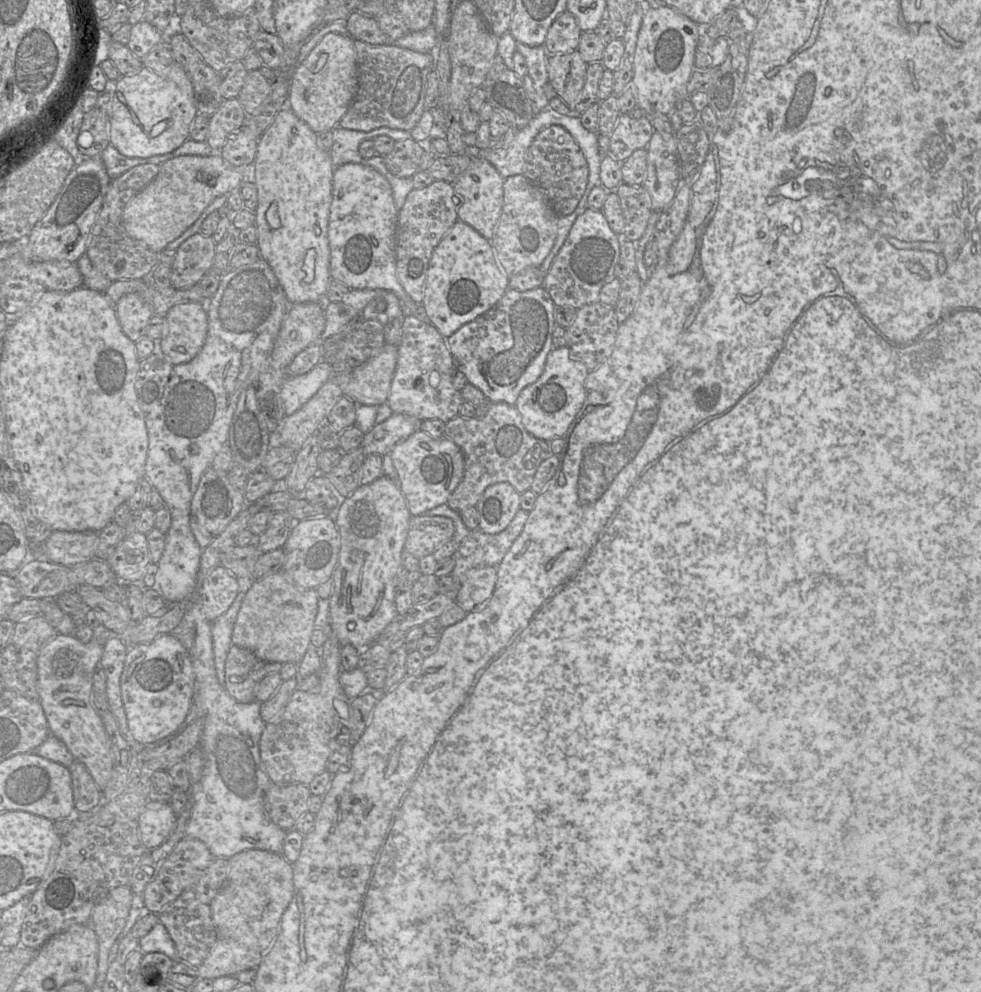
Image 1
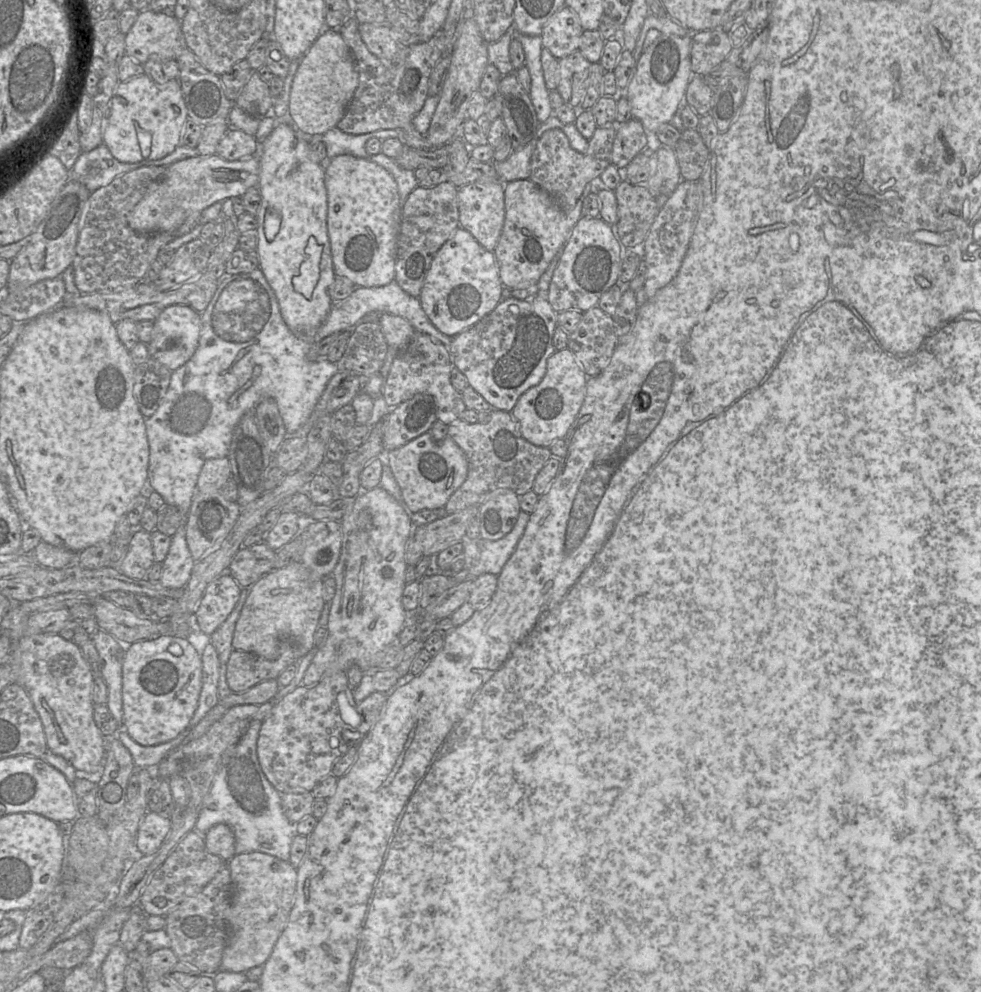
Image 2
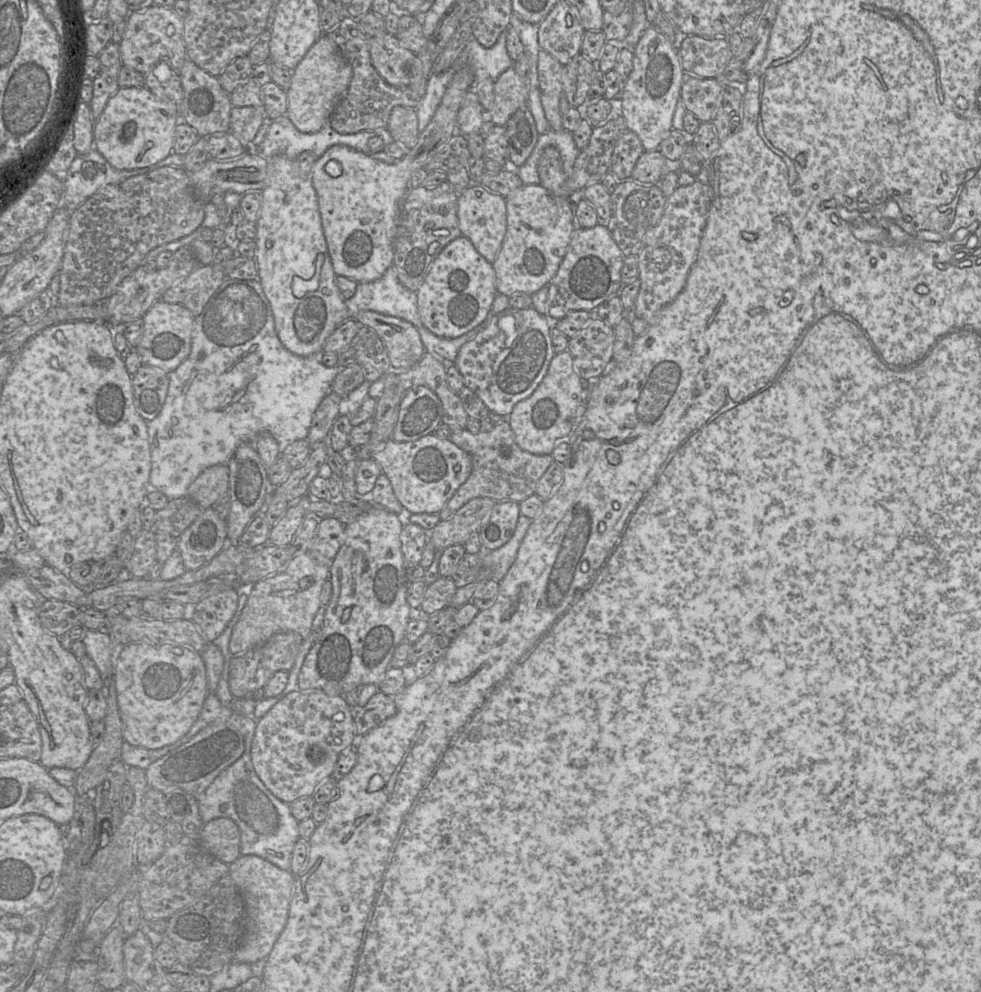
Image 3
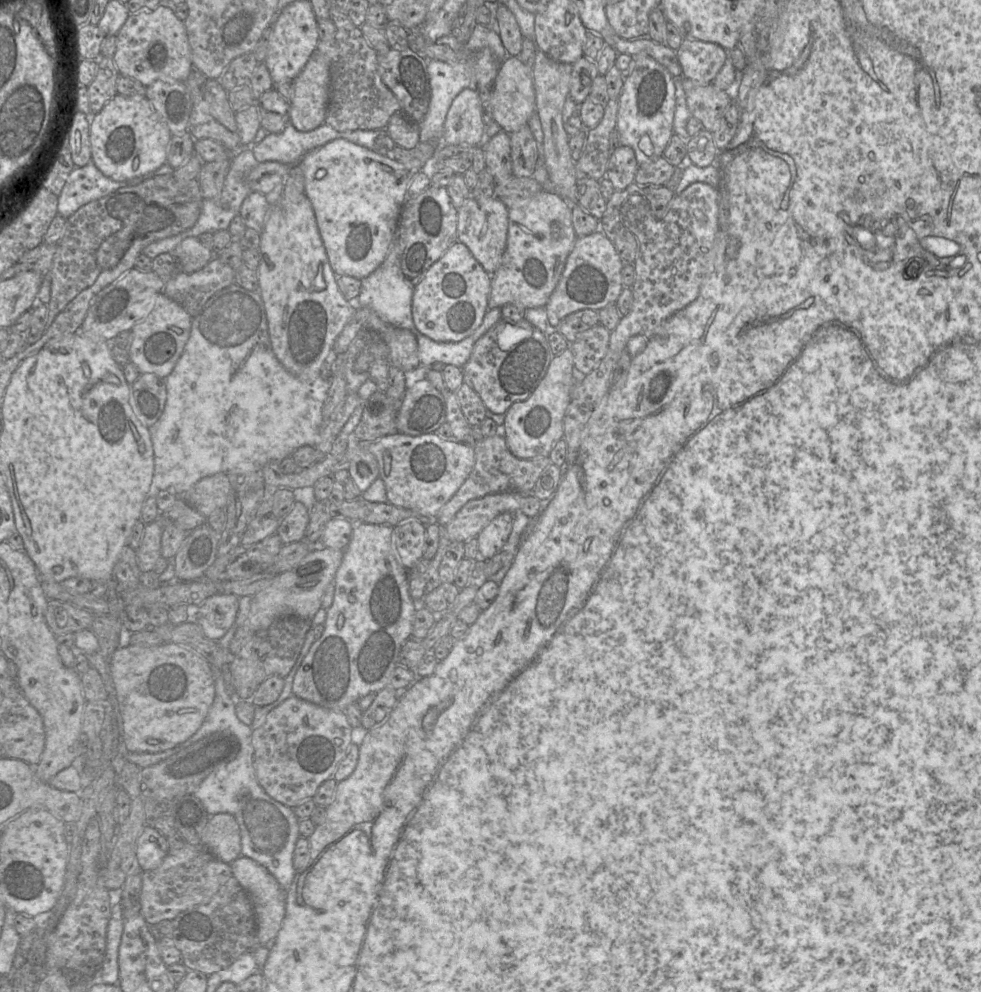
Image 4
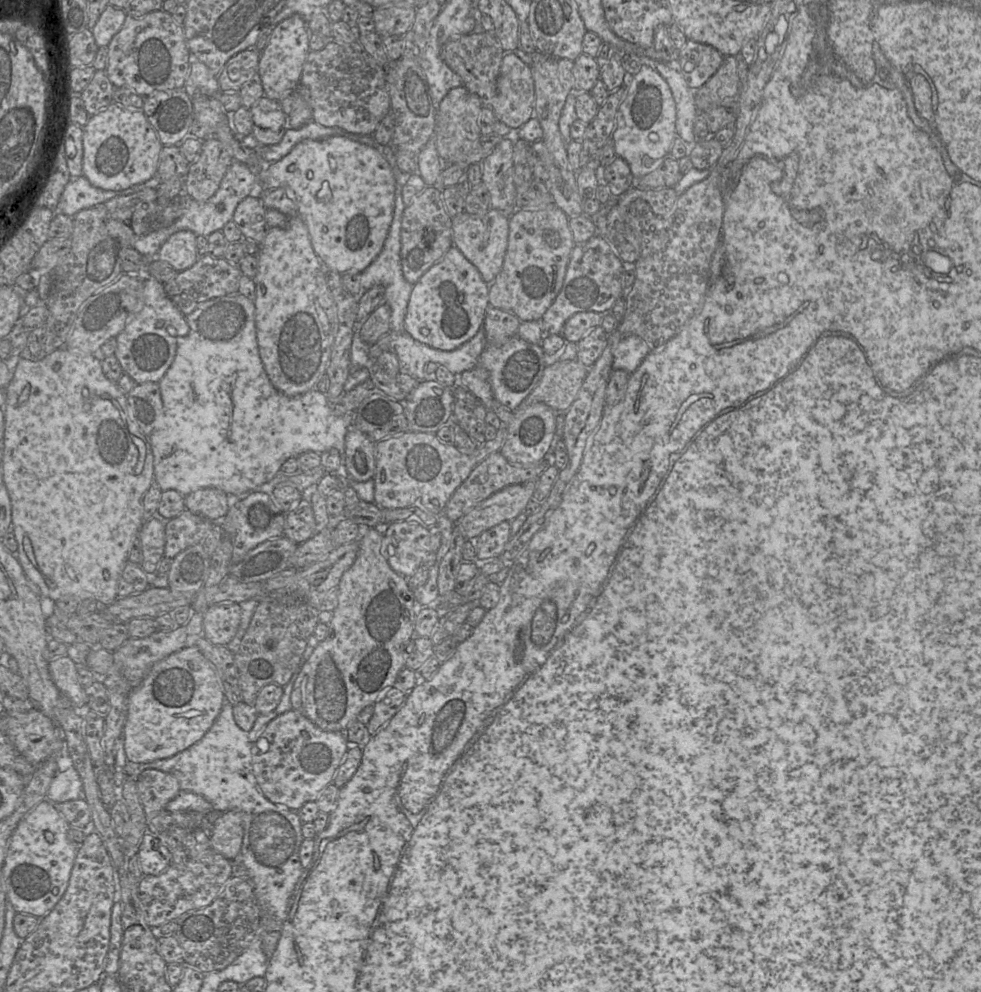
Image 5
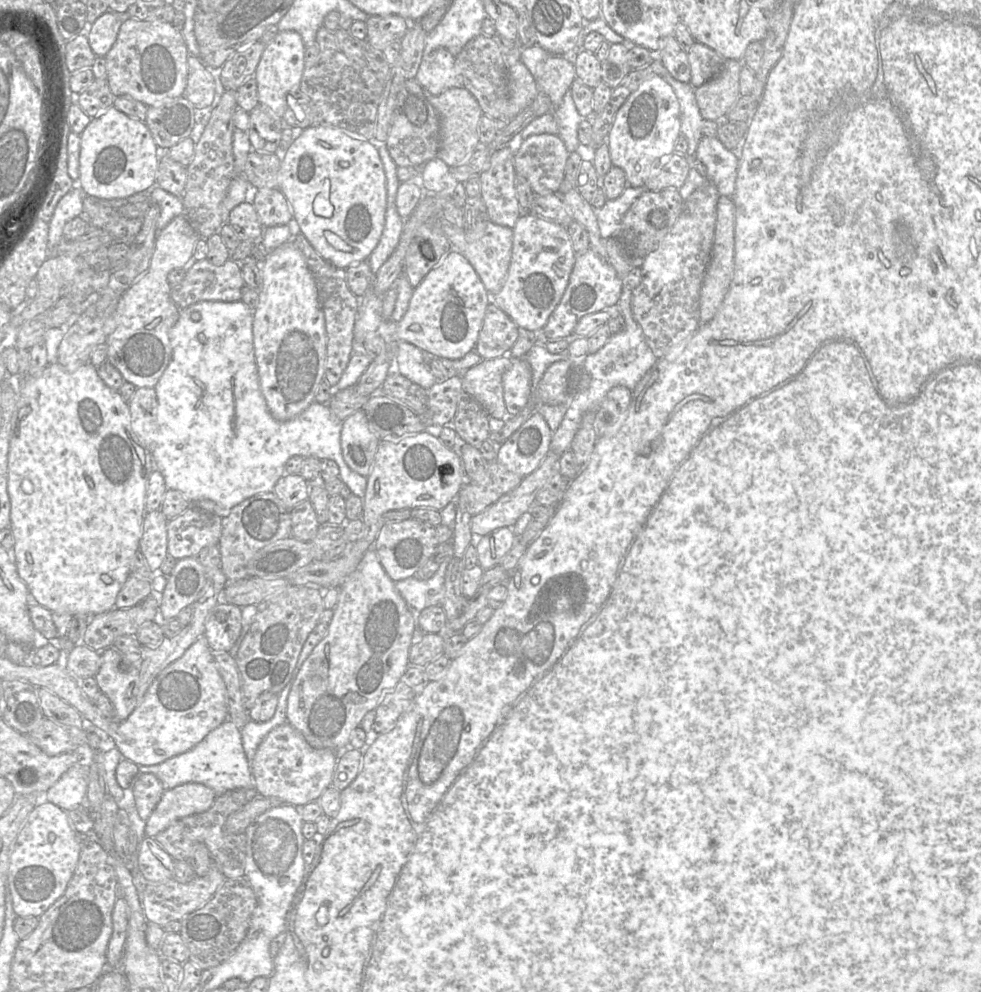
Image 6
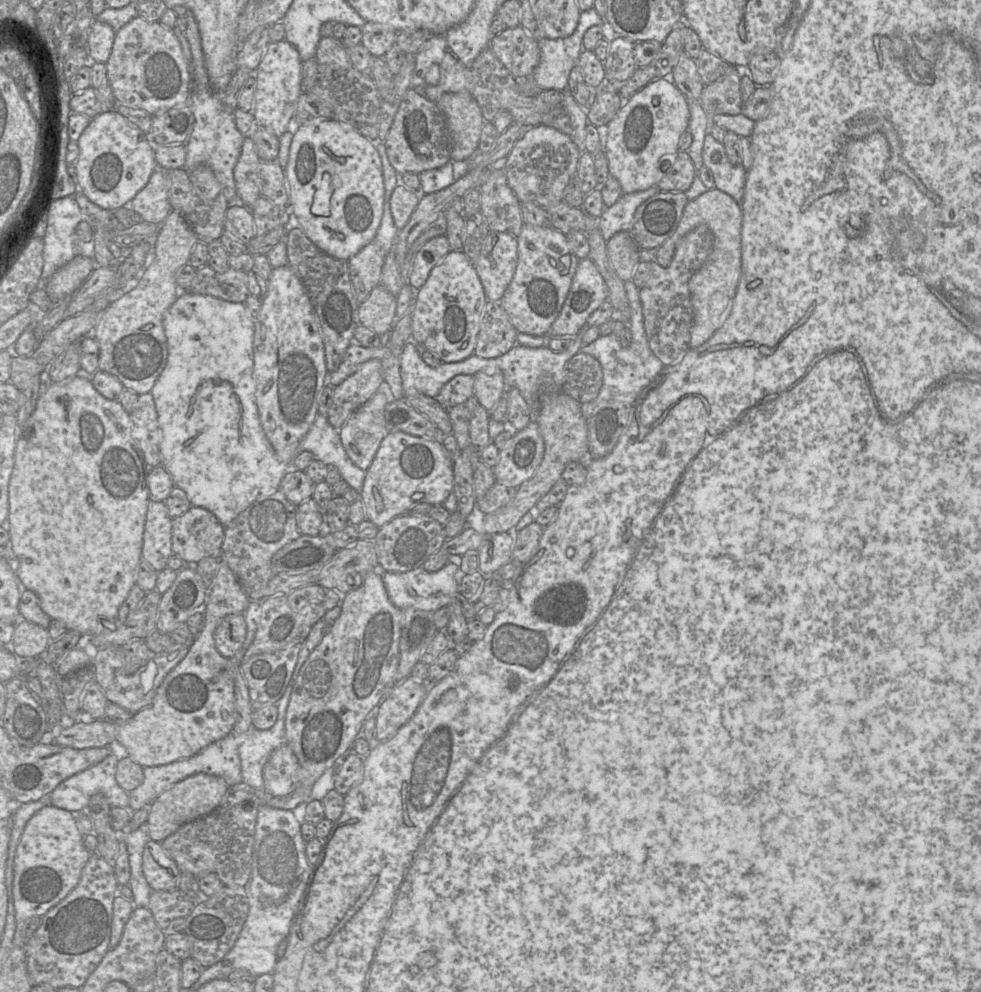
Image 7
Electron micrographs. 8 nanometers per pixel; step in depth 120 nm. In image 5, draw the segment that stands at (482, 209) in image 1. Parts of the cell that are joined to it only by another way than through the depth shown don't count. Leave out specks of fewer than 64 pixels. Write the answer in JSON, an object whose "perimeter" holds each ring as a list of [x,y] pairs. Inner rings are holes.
{"perimeter":[[[490,208],[484,215],[465,211],[452,218],[453,246],[478,269],[483,280],[491,284],[500,273],[508,247],[509,218],[502,212]]]}

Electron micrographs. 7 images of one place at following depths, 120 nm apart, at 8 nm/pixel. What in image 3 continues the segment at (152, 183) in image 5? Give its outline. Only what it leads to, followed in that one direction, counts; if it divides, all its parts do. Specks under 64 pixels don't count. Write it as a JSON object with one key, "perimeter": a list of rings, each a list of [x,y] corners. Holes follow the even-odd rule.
{"perimeter":[[[92,148],[85,154],[78,154],[72,161],[63,181],[64,204],[70,211],[74,211],[87,198],[106,185],[118,184],[130,177],[145,174],[163,166],[183,167],[183,164],[184,156],[172,152],[153,165],[118,170],[111,166],[99,151]]]}

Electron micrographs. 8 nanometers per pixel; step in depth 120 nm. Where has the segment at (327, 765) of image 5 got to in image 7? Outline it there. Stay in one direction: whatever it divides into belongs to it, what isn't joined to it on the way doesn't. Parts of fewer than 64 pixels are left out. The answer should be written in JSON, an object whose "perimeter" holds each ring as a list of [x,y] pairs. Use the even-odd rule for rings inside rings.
{"perimeter":[[[284,743],[275,749],[263,766],[265,792],[285,796],[298,786],[298,759],[291,747]]]}

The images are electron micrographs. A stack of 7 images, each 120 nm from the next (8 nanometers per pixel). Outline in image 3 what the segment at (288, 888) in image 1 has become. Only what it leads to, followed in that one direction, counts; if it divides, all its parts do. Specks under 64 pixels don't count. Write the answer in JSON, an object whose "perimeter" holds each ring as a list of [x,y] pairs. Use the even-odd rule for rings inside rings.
{"perimeter":[[[253,854],[241,855],[229,864],[229,874],[245,903],[243,936],[234,954],[234,961],[252,964],[267,958],[286,925],[295,875]]]}

